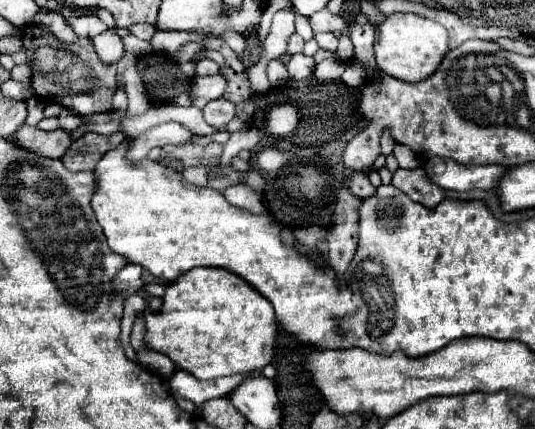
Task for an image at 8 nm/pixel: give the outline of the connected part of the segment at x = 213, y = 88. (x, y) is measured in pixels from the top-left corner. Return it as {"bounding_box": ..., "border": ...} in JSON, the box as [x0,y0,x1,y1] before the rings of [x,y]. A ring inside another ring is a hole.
{"bounding_box":[189,75,225,109],"border":[[[215,75],[215,77],[195,77],[189,95],[193,99],[193,105],[203,109],[209,101],[221,97],[223,89],[225,89],[225,79],[221,75]]]}

